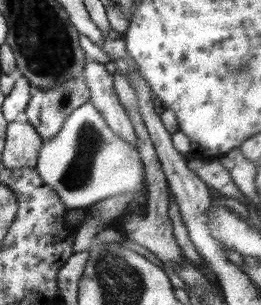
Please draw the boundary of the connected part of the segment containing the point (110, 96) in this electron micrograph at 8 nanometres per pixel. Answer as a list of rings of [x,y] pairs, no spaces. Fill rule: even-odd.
[[[86,62],[84,71],[86,85],[90,88],[90,103],[99,109],[108,127],[128,144],[136,148],[137,135],[129,120],[124,106],[120,103],[114,84],[113,75],[101,62]]]

